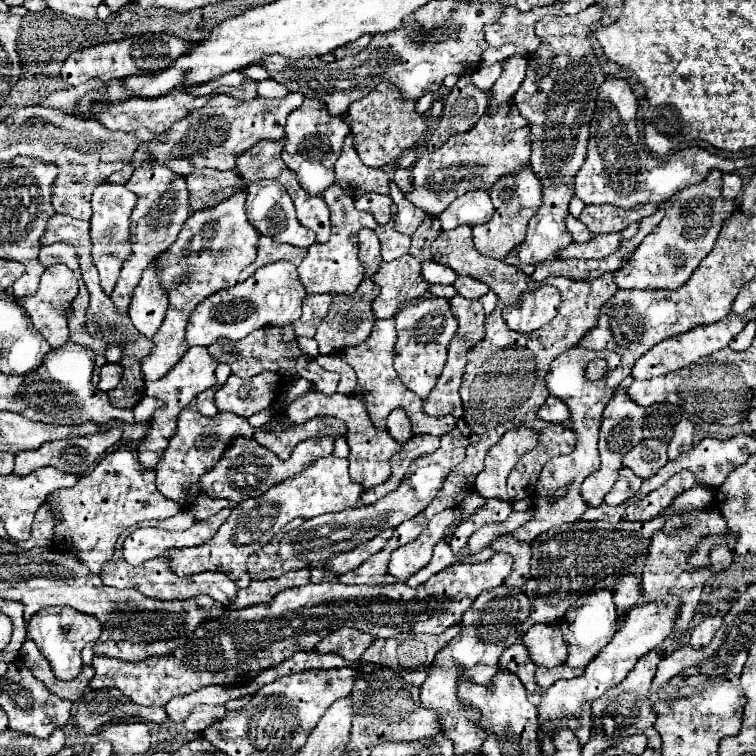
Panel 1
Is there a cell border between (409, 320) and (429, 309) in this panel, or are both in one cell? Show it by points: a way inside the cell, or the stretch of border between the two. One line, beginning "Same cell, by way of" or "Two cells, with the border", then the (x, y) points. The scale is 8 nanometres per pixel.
Same cell, by way of (409, 319)

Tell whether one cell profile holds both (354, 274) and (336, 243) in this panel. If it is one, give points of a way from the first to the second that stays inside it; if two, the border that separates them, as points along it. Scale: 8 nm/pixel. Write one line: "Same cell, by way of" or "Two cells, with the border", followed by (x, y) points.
Same cell, by way of (341, 259)

